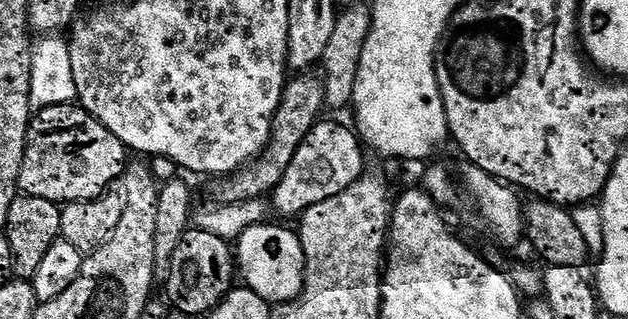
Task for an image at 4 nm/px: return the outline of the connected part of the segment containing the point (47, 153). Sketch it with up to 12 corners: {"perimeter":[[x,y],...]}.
{"perimeter":[[104,131],[33,136],[19,192],[95,201],[121,180],[124,144]]}

